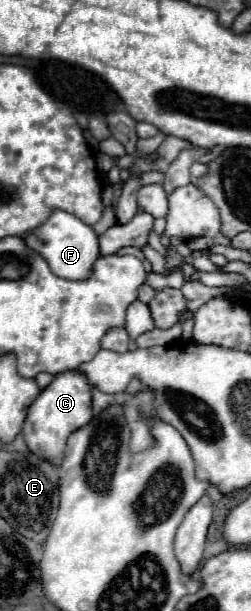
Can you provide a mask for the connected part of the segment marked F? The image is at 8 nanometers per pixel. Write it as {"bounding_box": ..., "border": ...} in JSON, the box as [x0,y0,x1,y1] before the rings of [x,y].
{"bounding_box":[23,210,99,280],"border":[[[53,210],[49,220],[37,226],[35,230],[27,232],[23,240],[31,250],[41,254],[49,262],[53,274],[67,278],[67,280],[87,278],[91,274],[93,262],[99,258],[99,242],[97,242],[97,234],[93,232],[93,228],[63,210]]]}

